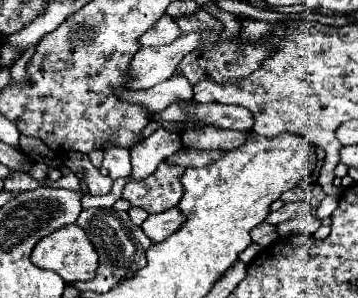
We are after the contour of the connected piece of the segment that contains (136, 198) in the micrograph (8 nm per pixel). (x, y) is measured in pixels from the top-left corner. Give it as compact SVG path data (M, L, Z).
M162 162L154 174L144 180L130 180L124 186L124 200L132 206L144 208L148 214L160 214L174 208L182 198L180 178L184 174L184 166Z

